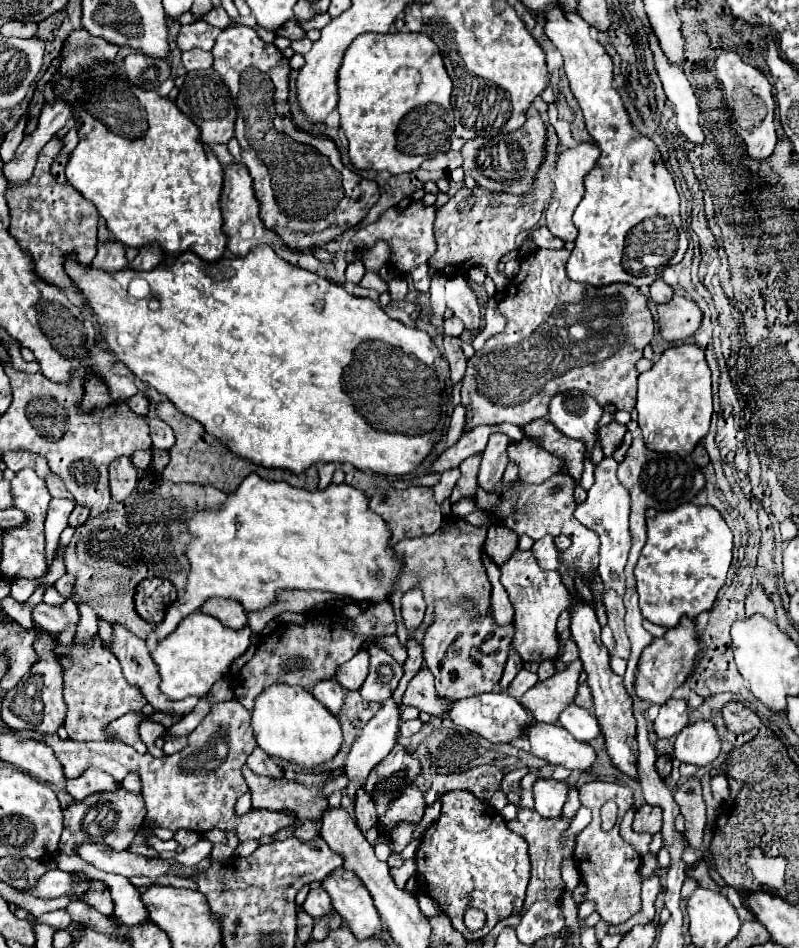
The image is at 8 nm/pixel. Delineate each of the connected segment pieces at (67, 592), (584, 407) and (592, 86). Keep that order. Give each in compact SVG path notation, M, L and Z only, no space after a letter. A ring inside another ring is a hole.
M63 574L55 584L53 584L53 588L61 594L63 592L63 596L65 598L71 598L75 592L75 576L71 576L71 574Z
M571 390L565 392L563 396L555 396L555 400L551 400L551 408L549 408L549 422L563 432L567 438L575 438L581 440L585 444L585 470L583 470L583 478L581 478L581 486L585 490L589 490L595 484L595 464L591 462L591 452L593 446L597 442L597 432L599 432L599 418L603 416L603 408L597 404L595 398L579 392L579 390ZM571 404L577 404L575 410L571 410Z
M555 4L545 10L543 32L563 54L571 92L583 110L591 138L601 148L601 158L585 176L585 196L573 214L579 236L567 260L567 276L591 286L609 286L615 282L629 282L639 288L649 286L655 280L655 272L665 268L679 248L681 218L673 176L665 168L657 146L631 124L611 84L611 56L589 36L589 24L579 14L565 12Z

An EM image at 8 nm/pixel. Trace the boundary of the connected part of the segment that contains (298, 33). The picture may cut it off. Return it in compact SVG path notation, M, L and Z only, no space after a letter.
M289 20L289 22L277 32L277 36L285 36L285 38L289 38L289 40L301 40L301 38L305 38L305 30L303 30L295 20Z

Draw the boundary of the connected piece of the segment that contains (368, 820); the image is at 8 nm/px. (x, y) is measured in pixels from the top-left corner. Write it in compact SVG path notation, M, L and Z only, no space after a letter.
M359 788L355 794L355 816L361 830L369 830L377 824L377 812L371 794L365 792L365 788Z

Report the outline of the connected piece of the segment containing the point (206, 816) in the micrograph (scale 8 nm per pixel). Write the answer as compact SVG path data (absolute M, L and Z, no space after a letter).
M237 700L213 704L211 712L203 718L203 722L189 734L189 746L173 756L167 756L165 760L157 760L149 752L139 754L131 746L121 742L79 744L75 740L61 740L57 734L41 734L37 730L15 730L15 733L19 738L36 738L47 742L47 746L53 748L55 758L61 762L67 780L79 776L89 766L103 768L119 782L129 772L139 772L143 784L143 798L147 806L147 822L151 822L147 836L153 834L153 828L157 826L169 828L173 832L185 828L199 834L211 828L219 828L219 830L235 830L237 838L245 842L245 840L259 840L261 836L273 836L279 830L291 826L293 836L299 838L301 842L311 842L319 838L321 822L305 820L303 826L299 826L297 816L287 810L271 812L271 810L251 808L247 814L237 816L235 802L241 794L247 792L241 766L257 746L251 728L251 712L243 708L243 704L239 704Z

